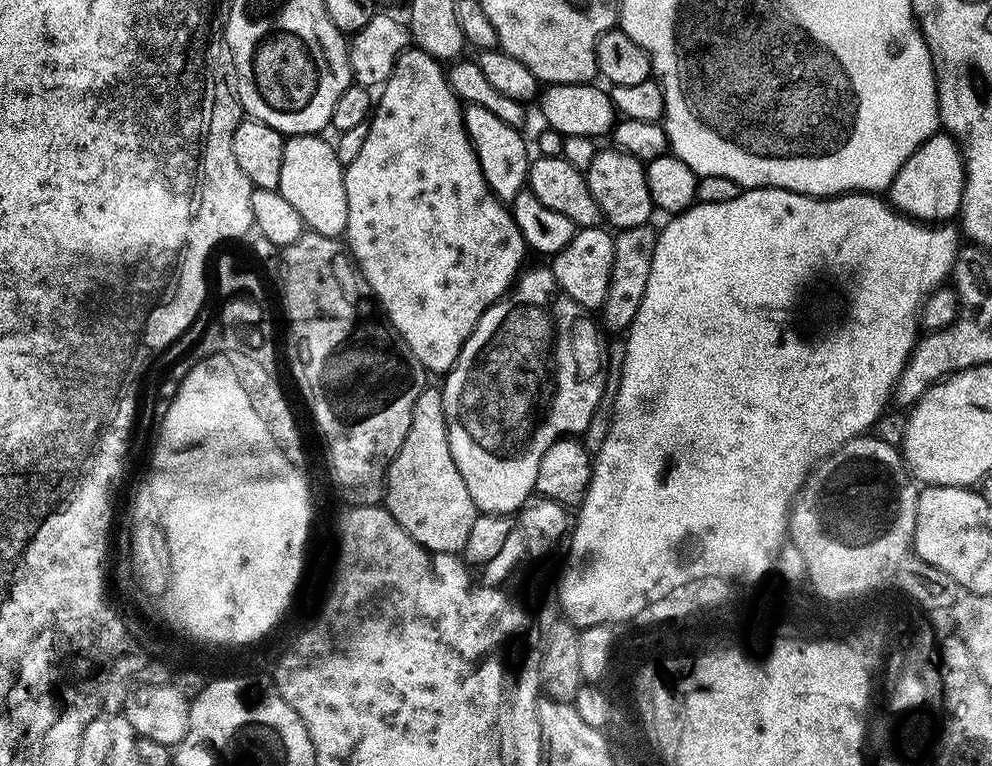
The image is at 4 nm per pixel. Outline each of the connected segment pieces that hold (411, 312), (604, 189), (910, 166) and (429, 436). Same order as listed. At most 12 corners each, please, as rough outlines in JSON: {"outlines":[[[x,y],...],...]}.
{"outlines":[[[404,52],[344,174],[387,323],[447,374],[530,249],[439,60]],[[597,151],[586,174],[613,229],[654,216],[645,161]],[[931,136],[892,181],[892,204],[924,224],[955,221],[964,158]],[[425,387],[388,465],[386,507],[427,552],[460,556],[478,509]]]}

